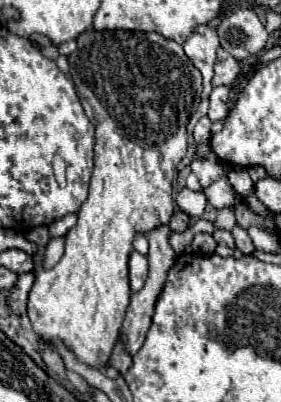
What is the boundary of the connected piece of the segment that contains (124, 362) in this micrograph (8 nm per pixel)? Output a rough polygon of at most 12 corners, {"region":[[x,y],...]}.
{"region":[[121,340],[115,344],[109,366],[121,374],[129,370],[131,356]]}

